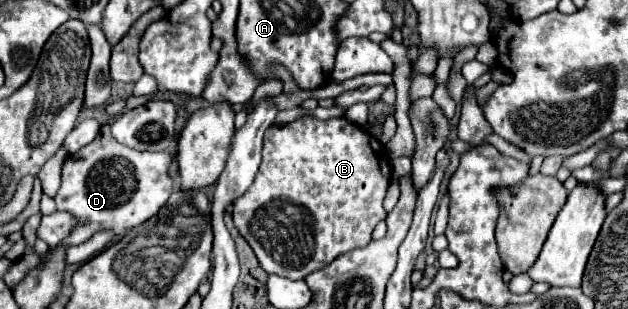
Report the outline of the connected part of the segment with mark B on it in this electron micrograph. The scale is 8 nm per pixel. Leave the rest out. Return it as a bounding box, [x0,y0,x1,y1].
[233,116,391,280]

